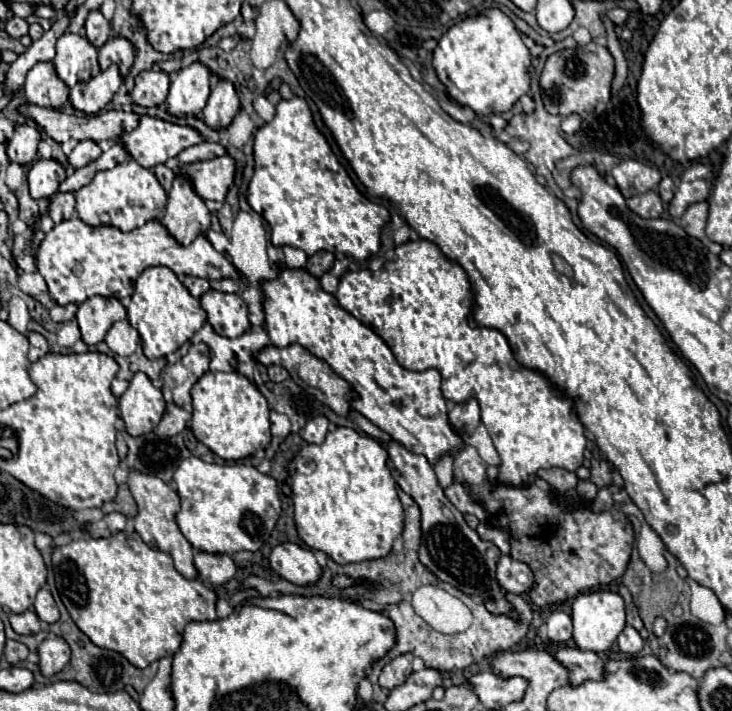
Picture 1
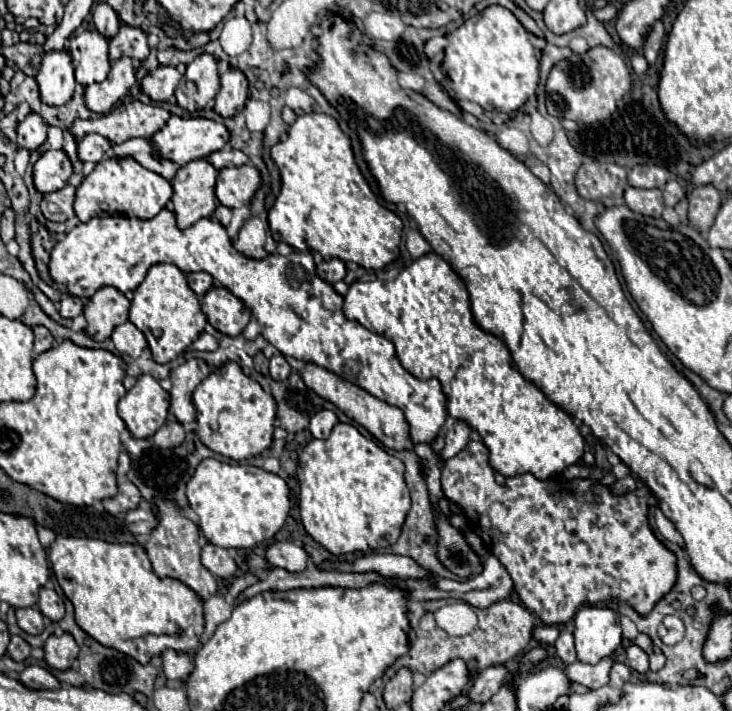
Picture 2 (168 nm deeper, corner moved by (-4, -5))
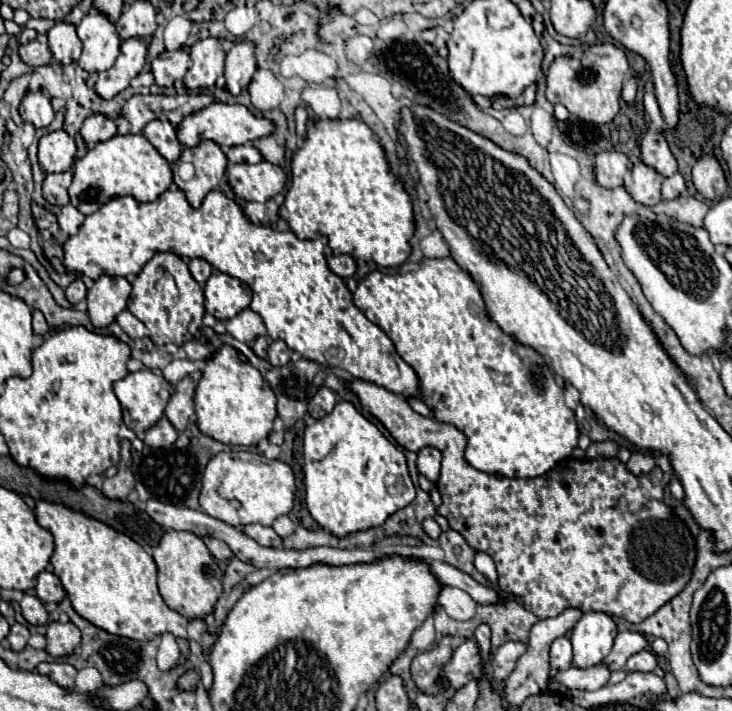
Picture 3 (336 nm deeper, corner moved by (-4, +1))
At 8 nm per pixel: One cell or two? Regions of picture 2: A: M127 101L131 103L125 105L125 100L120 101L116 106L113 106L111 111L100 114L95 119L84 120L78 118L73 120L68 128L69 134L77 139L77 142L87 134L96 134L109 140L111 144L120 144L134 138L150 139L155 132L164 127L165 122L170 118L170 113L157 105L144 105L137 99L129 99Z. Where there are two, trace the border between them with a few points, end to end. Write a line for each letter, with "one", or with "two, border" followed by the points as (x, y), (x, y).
A: one

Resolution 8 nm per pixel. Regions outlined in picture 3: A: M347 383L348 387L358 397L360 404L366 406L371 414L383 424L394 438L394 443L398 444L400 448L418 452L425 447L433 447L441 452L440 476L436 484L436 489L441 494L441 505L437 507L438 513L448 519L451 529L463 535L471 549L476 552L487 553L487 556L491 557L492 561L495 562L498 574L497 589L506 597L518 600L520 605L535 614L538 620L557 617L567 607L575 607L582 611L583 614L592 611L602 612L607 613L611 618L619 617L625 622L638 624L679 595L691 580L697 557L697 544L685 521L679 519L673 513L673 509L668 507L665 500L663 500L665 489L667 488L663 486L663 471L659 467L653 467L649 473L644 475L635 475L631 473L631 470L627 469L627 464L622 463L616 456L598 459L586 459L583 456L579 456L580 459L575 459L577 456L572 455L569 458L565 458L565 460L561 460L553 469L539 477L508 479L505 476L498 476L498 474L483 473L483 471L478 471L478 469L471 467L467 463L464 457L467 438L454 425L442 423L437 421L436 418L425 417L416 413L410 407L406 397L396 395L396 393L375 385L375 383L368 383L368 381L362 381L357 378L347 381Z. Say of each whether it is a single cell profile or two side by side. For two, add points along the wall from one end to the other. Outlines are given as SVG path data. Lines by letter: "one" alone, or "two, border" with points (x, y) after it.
A: one

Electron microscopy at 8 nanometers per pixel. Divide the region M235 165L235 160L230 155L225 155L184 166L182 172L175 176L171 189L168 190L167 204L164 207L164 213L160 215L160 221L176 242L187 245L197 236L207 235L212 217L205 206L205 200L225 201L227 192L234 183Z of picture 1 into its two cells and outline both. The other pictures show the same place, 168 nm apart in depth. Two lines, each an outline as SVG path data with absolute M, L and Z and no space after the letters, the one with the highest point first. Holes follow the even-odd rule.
M229 155L184 166L182 174L191 179L193 189L203 200L224 202L235 178L235 160Z
M179 173L168 190L168 200L160 221L176 242L187 245L210 229L211 213L205 200L193 189L191 179Z

